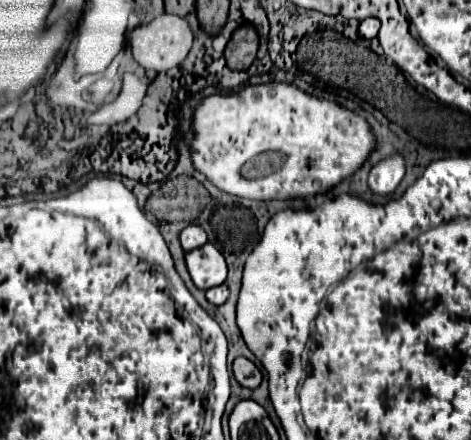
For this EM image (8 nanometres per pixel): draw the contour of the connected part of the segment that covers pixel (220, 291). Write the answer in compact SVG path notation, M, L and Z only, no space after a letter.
M220 284L220 286L216 286L216 288L206 290L206 298L208 298L208 302L212 302L212 304L222 304L222 302L226 302L226 298L228 298L228 286L226 286L226 284Z

